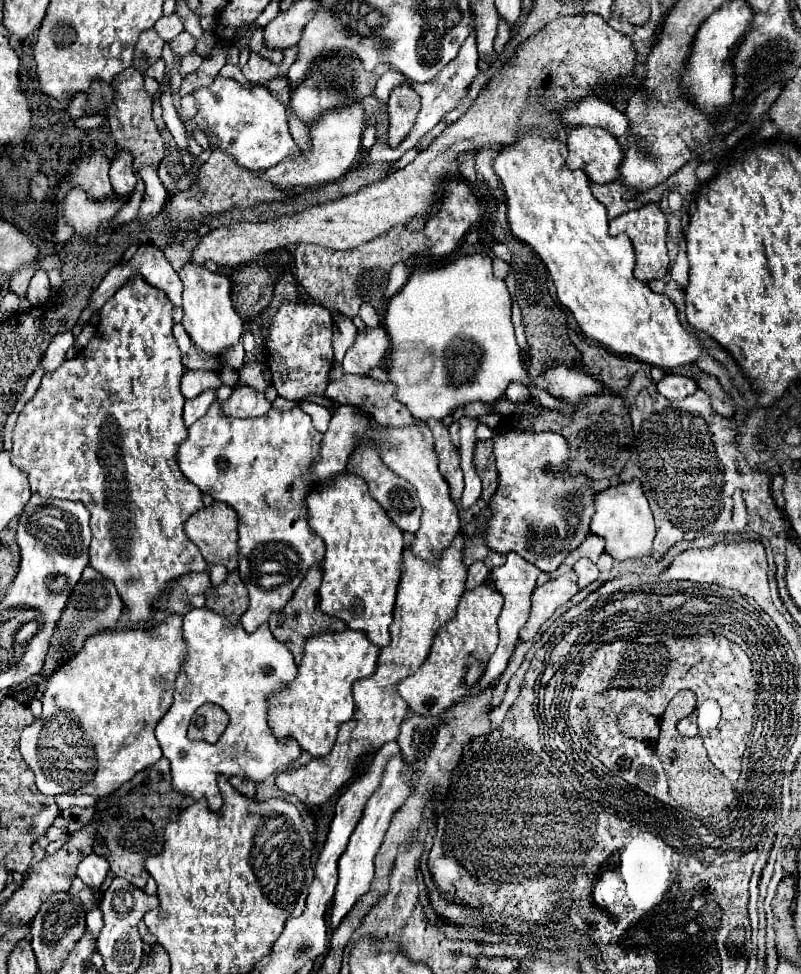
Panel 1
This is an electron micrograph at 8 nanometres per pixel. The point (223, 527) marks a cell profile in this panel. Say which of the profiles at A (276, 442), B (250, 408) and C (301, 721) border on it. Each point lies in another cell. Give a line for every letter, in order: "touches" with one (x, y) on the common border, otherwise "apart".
A: touches (237, 528)
B: apart
C: apart

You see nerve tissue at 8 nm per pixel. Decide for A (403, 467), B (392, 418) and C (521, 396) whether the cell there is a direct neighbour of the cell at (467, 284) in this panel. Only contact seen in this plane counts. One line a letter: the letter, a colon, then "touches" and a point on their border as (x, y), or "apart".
A: touches (419, 418)
B: touches (399, 401)
C: touches (514, 382)

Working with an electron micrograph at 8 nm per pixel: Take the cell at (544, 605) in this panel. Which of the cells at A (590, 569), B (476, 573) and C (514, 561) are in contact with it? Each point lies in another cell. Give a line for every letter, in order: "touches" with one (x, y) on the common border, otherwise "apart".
A: touches (577, 578)
B: apart
C: touches (528, 614)

